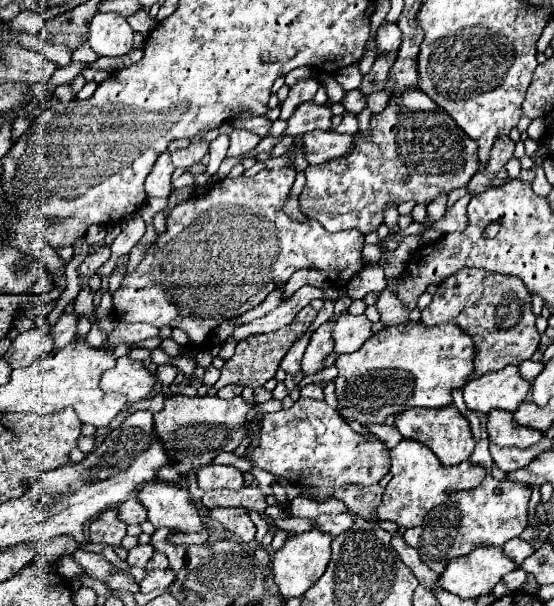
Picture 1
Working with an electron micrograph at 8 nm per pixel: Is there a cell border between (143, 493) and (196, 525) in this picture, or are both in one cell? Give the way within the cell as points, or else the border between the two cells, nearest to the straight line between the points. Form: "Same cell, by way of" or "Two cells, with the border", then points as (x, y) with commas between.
Same cell, by way of (181, 507)

